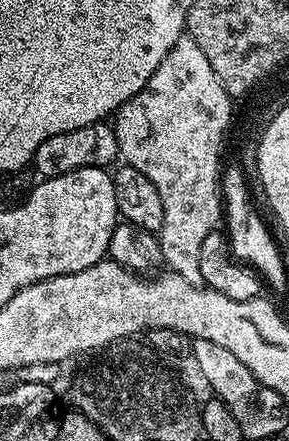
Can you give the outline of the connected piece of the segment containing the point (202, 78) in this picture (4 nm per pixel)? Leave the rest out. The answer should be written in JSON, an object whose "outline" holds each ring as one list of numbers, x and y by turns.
{"outline":[[190,36,176,40,173,48,161,60,157,72,149,84,137,96,120,106,113,118,115,135,119,141,119,153,128,166,145,172,149,180,161,192,161,204,165,204,165,220,157,231,159,254,167,261,166,269,172,274,185,276,189,284,204,285,199,259,199,241,215,221,218,209,215,201,215,156,219,145,220,131,227,121,227,99,224,98,222,82,213,72,213,64,201,52]]}

